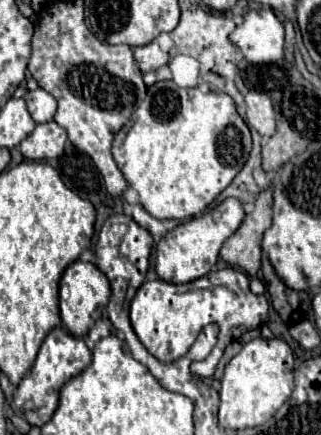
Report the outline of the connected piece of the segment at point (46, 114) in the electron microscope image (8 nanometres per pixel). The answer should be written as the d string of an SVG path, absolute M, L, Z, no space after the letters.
M35 89L35 91L27 91L27 95L23 97L29 109L31 119L39 125L39 123L49 123L55 115L57 109L57 101L43 89Z

